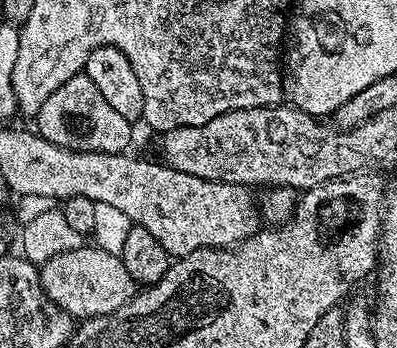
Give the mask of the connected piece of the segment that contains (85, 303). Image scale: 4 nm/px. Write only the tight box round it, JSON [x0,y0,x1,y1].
[40,243,136,319]

